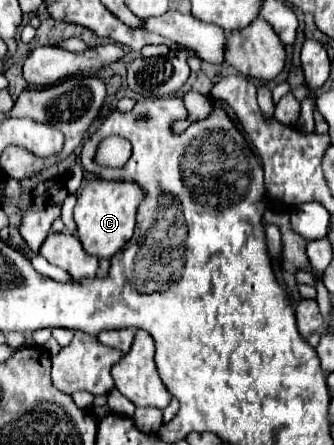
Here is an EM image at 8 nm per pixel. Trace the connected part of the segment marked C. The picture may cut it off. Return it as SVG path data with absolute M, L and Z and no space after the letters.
M98 178L86 182L74 206L74 222L84 250L96 258L112 258L132 238L136 208L142 198L144 192L134 182L108 182Z

